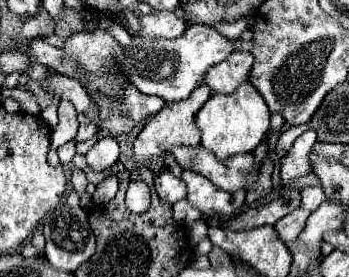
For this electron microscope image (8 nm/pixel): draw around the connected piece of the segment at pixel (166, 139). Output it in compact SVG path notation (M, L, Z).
M200 84L198 88L194 88L194 92L180 102L168 102L156 116L150 118L150 122L144 126L144 130L138 134L136 142L134 142L134 158L136 160L150 160L154 156L162 156L168 152L168 148L172 146L198 146L200 144L200 128L196 126L196 112L206 104L206 100L210 98L210 88L206 84Z

